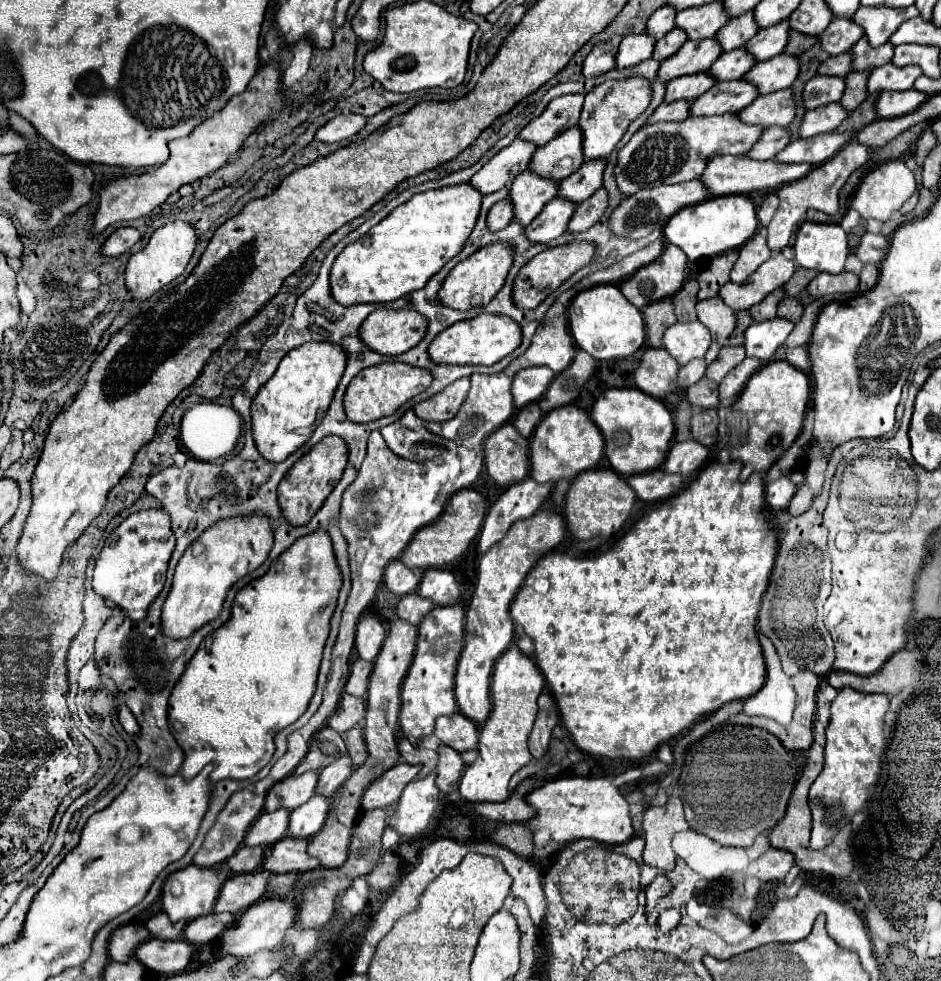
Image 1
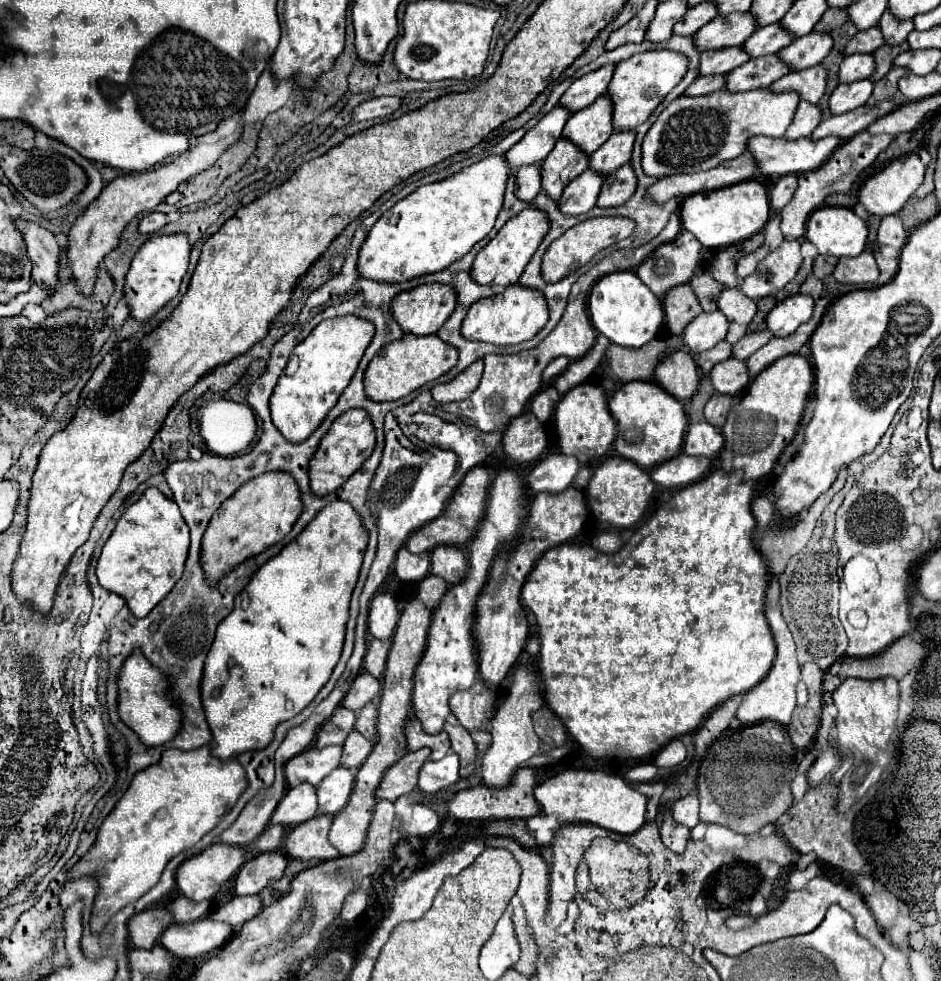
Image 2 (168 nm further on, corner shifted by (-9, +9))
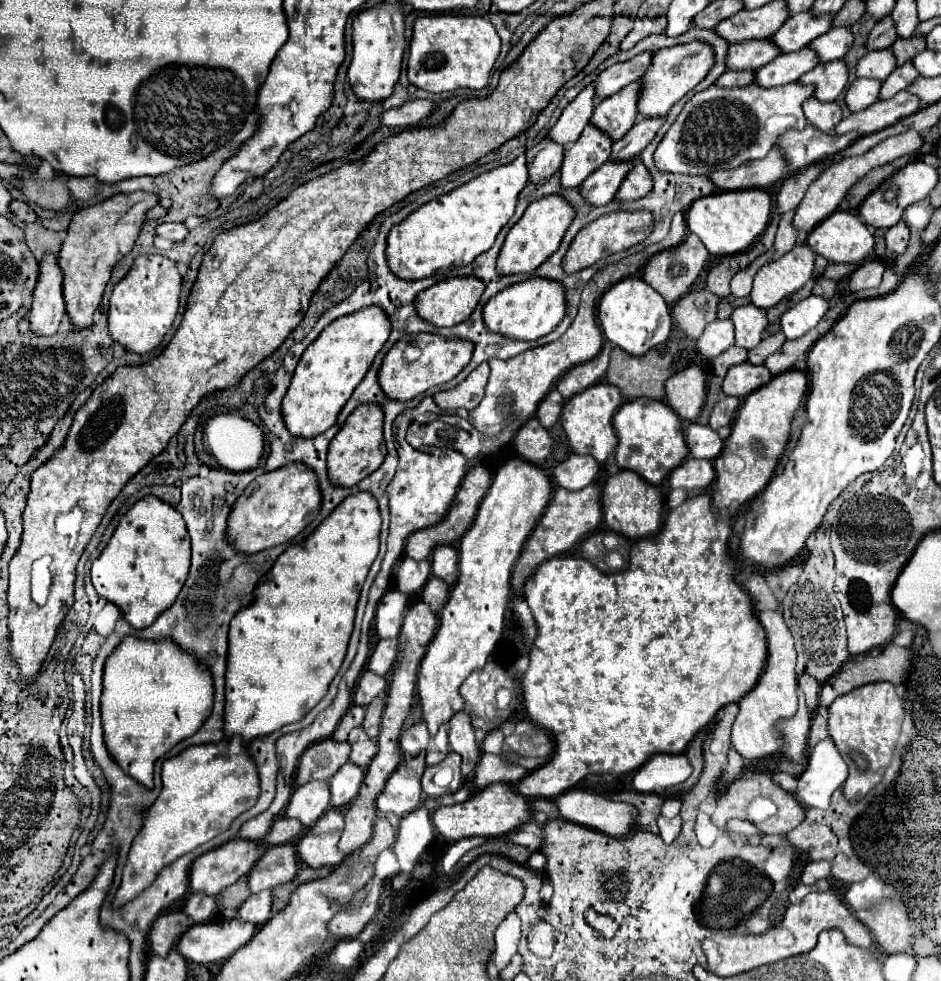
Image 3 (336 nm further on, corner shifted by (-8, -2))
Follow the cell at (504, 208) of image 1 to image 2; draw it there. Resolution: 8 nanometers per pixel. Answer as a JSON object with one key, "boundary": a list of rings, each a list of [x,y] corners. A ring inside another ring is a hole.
{"boundary":[[[539,165],[521,167],[515,175],[515,197],[519,201],[531,203],[541,193],[541,175]]]}

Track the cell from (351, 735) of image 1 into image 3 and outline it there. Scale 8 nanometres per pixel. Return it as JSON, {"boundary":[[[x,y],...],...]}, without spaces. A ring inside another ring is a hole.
{"boundary":[[[376,696],[368,706],[366,706],[366,718],[364,718],[364,730],[370,734],[372,740],[378,738],[380,734],[380,724],[382,724],[382,712],[384,712],[384,696]]]}

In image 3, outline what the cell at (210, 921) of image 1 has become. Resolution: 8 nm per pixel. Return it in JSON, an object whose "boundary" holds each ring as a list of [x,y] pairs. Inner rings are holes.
{"boundary":[[[262,890],[258,894],[252,894],[238,910],[238,918],[256,924],[268,922],[270,916],[272,916],[272,890]]]}

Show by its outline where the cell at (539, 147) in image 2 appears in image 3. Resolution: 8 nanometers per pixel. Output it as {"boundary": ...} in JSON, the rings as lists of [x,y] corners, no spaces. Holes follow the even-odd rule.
{"boundary":[[[588,84],[562,112],[560,120],[556,126],[550,130],[550,138],[556,138],[562,146],[574,144],[578,136],[582,134],[584,126],[590,122],[590,116],[594,112],[594,98],[596,98],[596,88],[594,84]]]}

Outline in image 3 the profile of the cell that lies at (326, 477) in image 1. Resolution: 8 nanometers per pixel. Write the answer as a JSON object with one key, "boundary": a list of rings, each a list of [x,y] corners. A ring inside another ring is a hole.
{"boundary":[[[368,402],[360,404],[340,428],[336,438],[330,442],[328,450],[328,474],[334,484],[338,486],[354,486],[374,470],[382,466],[386,458],[386,444],[384,444],[384,410],[380,404]]]}

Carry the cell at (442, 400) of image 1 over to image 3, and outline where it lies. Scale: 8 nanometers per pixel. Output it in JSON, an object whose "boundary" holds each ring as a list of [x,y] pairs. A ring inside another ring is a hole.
{"boundary":[[[484,362],[464,382],[460,382],[458,386],[454,386],[452,390],[436,392],[434,394],[434,402],[442,410],[456,410],[456,408],[472,410],[484,398],[488,376],[490,376],[490,366],[488,366],[488,362]]]}

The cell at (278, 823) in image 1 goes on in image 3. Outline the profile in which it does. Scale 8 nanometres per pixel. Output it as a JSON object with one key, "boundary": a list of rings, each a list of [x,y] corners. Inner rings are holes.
{"boundary":[[[306,782],[298,786],[286,808],[288,818],[298,818],[304,828],[310,828],[330,806],[330,784],[328,782]]]}

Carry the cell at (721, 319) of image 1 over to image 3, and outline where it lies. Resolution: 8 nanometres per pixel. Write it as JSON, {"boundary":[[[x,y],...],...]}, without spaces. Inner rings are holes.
{"boundary":[[[754,304],[738,306],[732,312],[732,322],[736,326],[736,346],[742,346],[746,350],[752,350],[760,344],[762,334],[768,326],[766,310],[760,310]]]}

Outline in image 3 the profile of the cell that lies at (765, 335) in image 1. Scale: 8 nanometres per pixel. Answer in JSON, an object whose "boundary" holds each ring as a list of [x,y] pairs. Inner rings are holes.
{"boundary":[[[810,296],[792,308],[788,308],[780,320],[782,332],[786,334],[788,340],[800,338],[808,330],[812,330],[828,312],[828,300],[822,296]]]}

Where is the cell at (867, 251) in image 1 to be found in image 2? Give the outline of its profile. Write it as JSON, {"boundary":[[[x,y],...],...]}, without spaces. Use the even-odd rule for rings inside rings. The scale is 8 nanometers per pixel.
{"boundary":[[[897,215],[883,217],[879,231],[877,231],[877,243],[901,249],[905,245],[905,241],[907,241],[907,231],[903,229],[901,219]]]}

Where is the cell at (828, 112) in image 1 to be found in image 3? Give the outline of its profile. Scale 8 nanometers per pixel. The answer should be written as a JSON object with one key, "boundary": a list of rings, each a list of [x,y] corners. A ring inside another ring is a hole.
{"boundary":[[[856,78],[846,92],[846,104],[850,106],[852,112],[858,112],[858,110],[872,106],[878,100],[880,86],[882,86],[882,82],[878,82],[878,80]]]}

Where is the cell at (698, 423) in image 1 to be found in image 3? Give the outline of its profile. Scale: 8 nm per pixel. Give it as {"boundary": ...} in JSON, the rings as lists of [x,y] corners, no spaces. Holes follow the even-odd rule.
{"boundary":[[[724,396],[712,410],[712,416],[710,416],[710,426],[714,430],[720,430],[722,426],[730,426],[736,412],[738,412],[738,406],[740,406],[740,398],[734,398],[734,396]]]}

